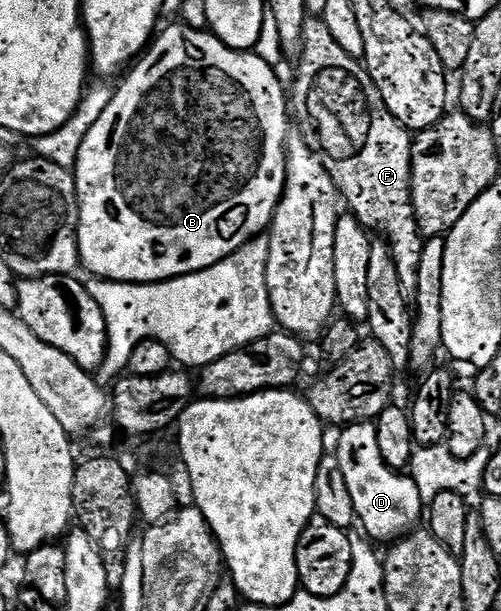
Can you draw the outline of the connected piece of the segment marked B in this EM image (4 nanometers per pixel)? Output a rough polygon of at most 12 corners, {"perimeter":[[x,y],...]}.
{"perimeter":[[176,21],[74,168],[89,276],[163,283],[271,228],[290,99]]}

